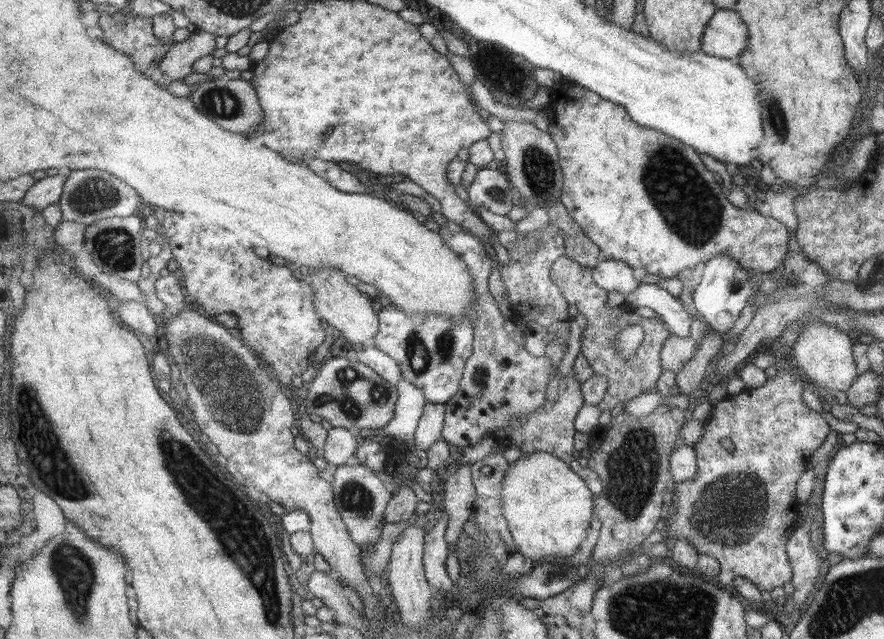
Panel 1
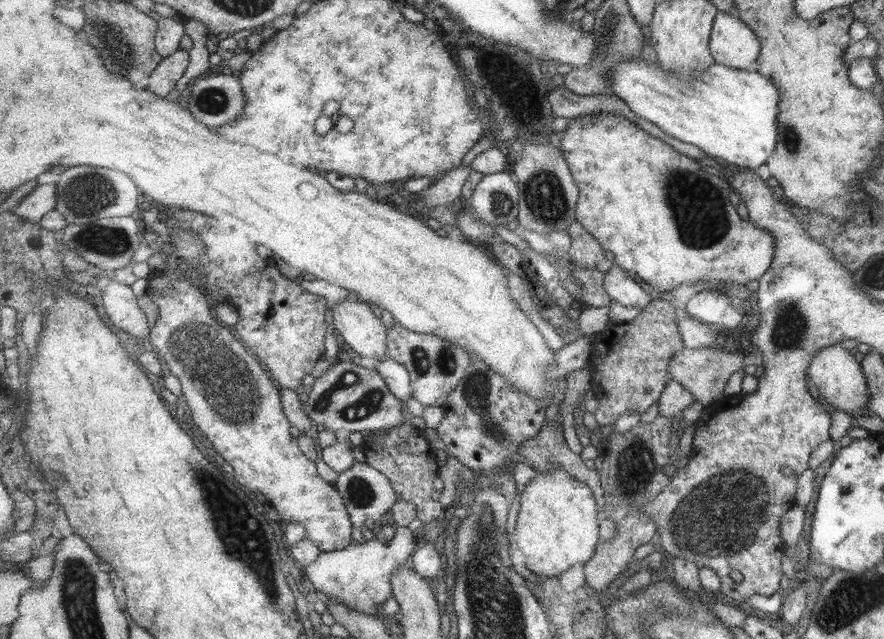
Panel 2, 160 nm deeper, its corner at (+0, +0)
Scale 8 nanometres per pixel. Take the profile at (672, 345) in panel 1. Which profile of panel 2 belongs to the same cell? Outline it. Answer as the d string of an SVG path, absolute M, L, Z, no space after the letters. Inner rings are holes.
M701 347L699 349L681 349L671 359L667 365L670 379L676 381L687 389L694 397L694 401L706 407L709 403L717 402L723 396L723 389L728 378L733 372L743 366L744 358L741 354L725 354L720 348Z

